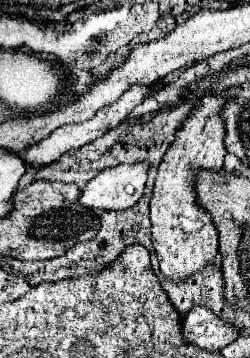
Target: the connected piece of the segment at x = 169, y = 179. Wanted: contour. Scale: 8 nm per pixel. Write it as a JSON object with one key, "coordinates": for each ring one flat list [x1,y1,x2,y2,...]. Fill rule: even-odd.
{"coordinates":[[205,95,201,99,201,109,185,119,185,125,177,133,177,141,165,153,163,163,155,179,153,199,151,199,151,239,155,253,161,263,161,273,173,281,183,281,185,277,197,273,205,265,215,261,217,255,217,229,213,227,211,215,197,203,197,173,201,169,221,171,225,159,223,147,223,121,221,111,227,97]]}

